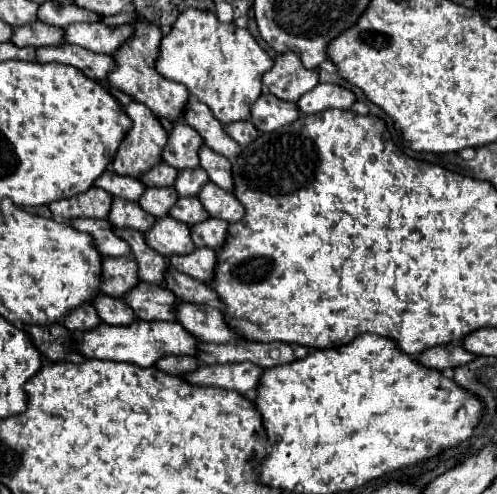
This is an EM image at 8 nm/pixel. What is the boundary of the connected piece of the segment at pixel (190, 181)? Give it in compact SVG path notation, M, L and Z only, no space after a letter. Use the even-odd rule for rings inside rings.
M197 167L197 169L189 169L189 171L179 171L175 189L179 189L181 197L197 197L201 187L205 187L205 183L209 183L209 175L205 175L205 171L201 171L201 167Z

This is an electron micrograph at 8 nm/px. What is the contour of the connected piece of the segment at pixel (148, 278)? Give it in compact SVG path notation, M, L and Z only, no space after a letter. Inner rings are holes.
M115 229L115 231L131 245L131 253L139 265L139 279L145 283L165 285L167 257L163 257L157 251L151 251L141 231L135 231L135 229Z

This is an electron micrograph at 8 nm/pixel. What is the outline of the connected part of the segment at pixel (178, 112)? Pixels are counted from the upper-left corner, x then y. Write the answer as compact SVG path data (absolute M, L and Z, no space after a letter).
M137 21L135 23L135 37L129 39L125 43L125 47L121 47L113 55L113 59L117 61L117 69L111 71L111 75L107 75L107 81L113 89L123 91L123 93L131 95L133 101L149 107L153 111L153 115L165 117L173 123L173 121L181 121L181 115L185 115L185 103L189 101L189 91L181 83L169 81L157 73L155 61L159 55L161 37L163 37L163 33L159 27L155 27L147 21Z

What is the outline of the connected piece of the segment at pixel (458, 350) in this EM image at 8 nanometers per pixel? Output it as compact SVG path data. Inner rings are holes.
M461 345L451 347L451 363L453 363L453 367L467 365L467 363L471 363L471 361L477 359L477 357L479 357L479 355L473 355L471 351L465 351Z

